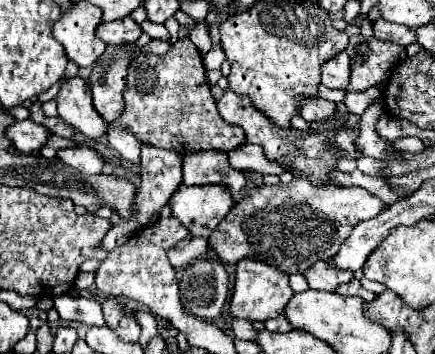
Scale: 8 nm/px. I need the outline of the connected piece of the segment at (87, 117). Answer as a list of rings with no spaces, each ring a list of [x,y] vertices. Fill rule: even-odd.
[[[82,77],[64,79],[56,95],[58,115],[70,123],[76,131],[90,139],[102,137],[106,133],[104,119],[92,109],[92,91]]]

